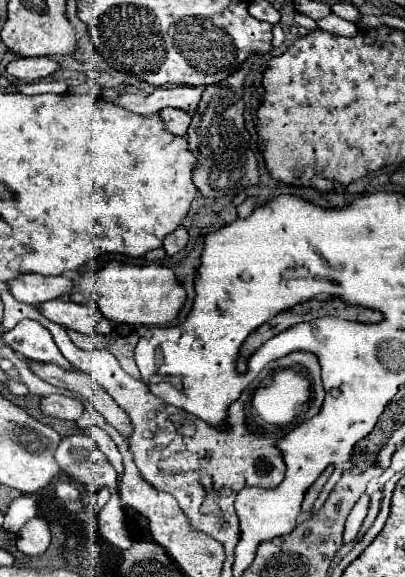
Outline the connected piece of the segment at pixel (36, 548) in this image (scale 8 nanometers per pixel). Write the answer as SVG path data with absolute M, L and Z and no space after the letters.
M35 517L25 523L17 537L17 549L25 555L43 555L49 547L51 535L47 523L41 517Z

